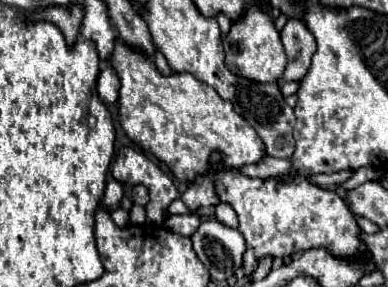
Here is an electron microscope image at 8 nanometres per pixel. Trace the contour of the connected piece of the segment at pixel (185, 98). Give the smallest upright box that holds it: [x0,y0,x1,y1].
[108,38,264,182]

